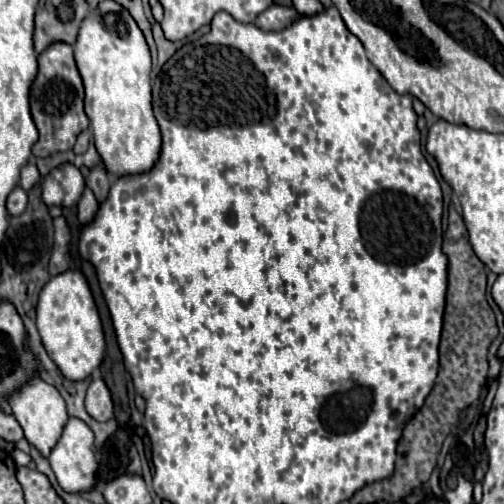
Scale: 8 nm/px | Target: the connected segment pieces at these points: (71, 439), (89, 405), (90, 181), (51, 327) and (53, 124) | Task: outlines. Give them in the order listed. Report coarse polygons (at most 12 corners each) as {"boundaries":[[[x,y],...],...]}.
{"boundaries":[[[68,418],[48,460],[66,492],[96,484],[94,434]],[[100,376],[86,394],[86,410],[98,422],[114,418],[112,396]],[[94,166],[86,178],[98,202],[104,202],[110,188],[110,174]],[[54,276],[36,326],[68,380],[104,360],[104,332],[86,278]],[[70,44],[38,54],[30,112],[38,158],[70,150],[88,128]]]}

